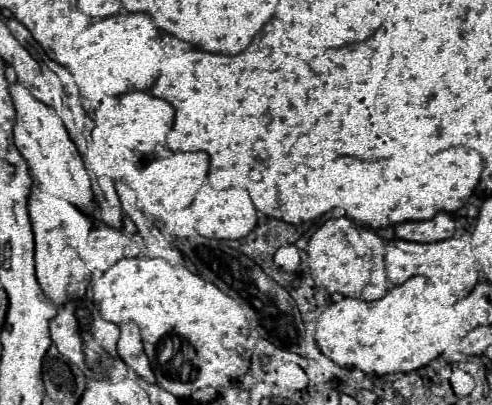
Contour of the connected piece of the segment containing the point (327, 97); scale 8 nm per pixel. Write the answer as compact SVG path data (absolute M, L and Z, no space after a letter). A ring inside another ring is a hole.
M273 16L263 28L261 32L253 38L253 42L239 54L235 56L227 56L227 54L213 54L213 52L205 52L201 48L183 52L179 56L167 56L161 62L161 76L155 82L155 86L151 88L151 92L159 98L165 98L177 112L177 122L175 128L169 132L167 142L171 150L179 150L179 152L191 152L191 150L205 150L211 156L211 172L209 172L209 184L215 190L227 190L231 186L243 186L249 190L257 210L261 210L267 216L273 218L281 218L289 224L299 226L303 223L313 222L317 216L333 212L337 204L335 198L335 190L333 184L329 180L325 180L323 170L329 162L333 162L333 158L337 156L353 156L353 158L361 158L361 160L381 160L381 158L391 158L401 142L393 140L389 136L389 124L383 118L385 106L379 100L381 94L381 80L387 74L389 62L393 58L391 52L391 32L387 28L379 28L369 40L365 42L357 42L357 44L345 44L341 48L311 48L311 46L299 46L293 40L289 40L285 36L285 28L281 24L281 20L277 16Z

